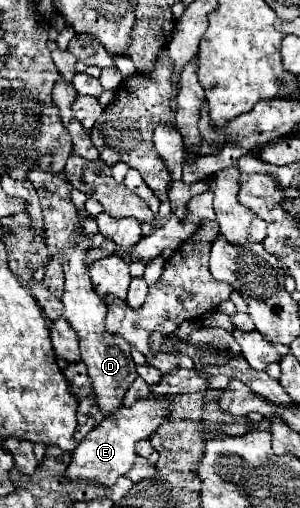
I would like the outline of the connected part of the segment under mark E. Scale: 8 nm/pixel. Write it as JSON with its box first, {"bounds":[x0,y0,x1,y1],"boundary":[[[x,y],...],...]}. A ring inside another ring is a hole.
{"bounds":[66,398,168,486],"boundary":[[[146,398],[146,400],[138,400],[136,404],[132,404],[130,408],[122,406],[120,412],[116,412],[116,416],[104,418],[76,448],[76,452],[72,454],[72,462],[66,468],[66,480],[88,480],[88,482],[96,482],[100,486],[112,486],[120,476],[124,476],[134,460],[136,460],[136,452],[134,446],[138,440],[148,438],[158,424],[162,422],[162,416],[168,414],[166,402],[156,402],[154,398]]]}

